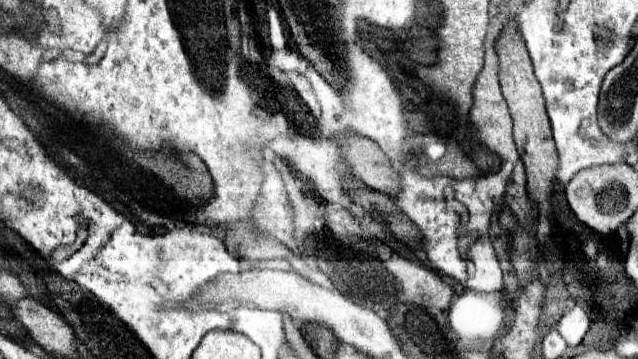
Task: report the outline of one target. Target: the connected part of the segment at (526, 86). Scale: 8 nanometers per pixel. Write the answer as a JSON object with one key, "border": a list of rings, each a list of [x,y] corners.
{"border":[[[507,23],[501,35],[497,37],[497,55],[501,65],[501,73],[499,73],[501,91],[513,117],[513,137],[527,171],[527,193],[529,193],[529,199],[535,199],[541,203],[551,195],[551,185],[557,173],[559,157],[555,151],[549,117],[545,113],[545,99],[541,93],[541,85],[533,73],[533,65],[529,61],[523,37],[513,23]]]}

